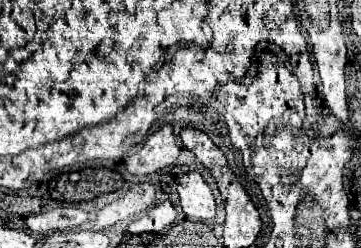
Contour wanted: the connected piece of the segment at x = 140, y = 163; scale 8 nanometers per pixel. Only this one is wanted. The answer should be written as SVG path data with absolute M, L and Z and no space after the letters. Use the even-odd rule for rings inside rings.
M165 124L151 136L147 136L147 140L127 158L127 170L135 176L159 172L161 168L175 164L179 152L181 146L177 144L173 126Z

